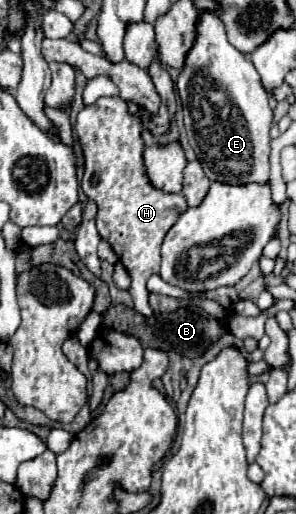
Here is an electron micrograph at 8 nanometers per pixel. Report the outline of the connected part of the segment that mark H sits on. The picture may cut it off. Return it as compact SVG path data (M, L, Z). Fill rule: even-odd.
M101 97L93 105L85 107L77 115L74 129L79 137L79 145L83 149L83 157L85 157L85 173L81 179L81 189L87 195L87 199L97 203L97 217L95 217L97 231L99 231L101 239L109 241L109 245L117 253L119 261L125 265L125 269L131 275L129 293L135 301L135 311L141 313L143 317L151 317L153 311L149 307L149 291L145 287L145 281L149 279L149 275L159 273L159 261L161 261L159 249L161 249L163 237L177 223L177 217L187 211L187 201L181 193L165 193L165 191L151 185L145 165L143 165L143 137L141 137L141 133L145 127L141 123L139 115L131 113L127 103L121 101L119 97Z

